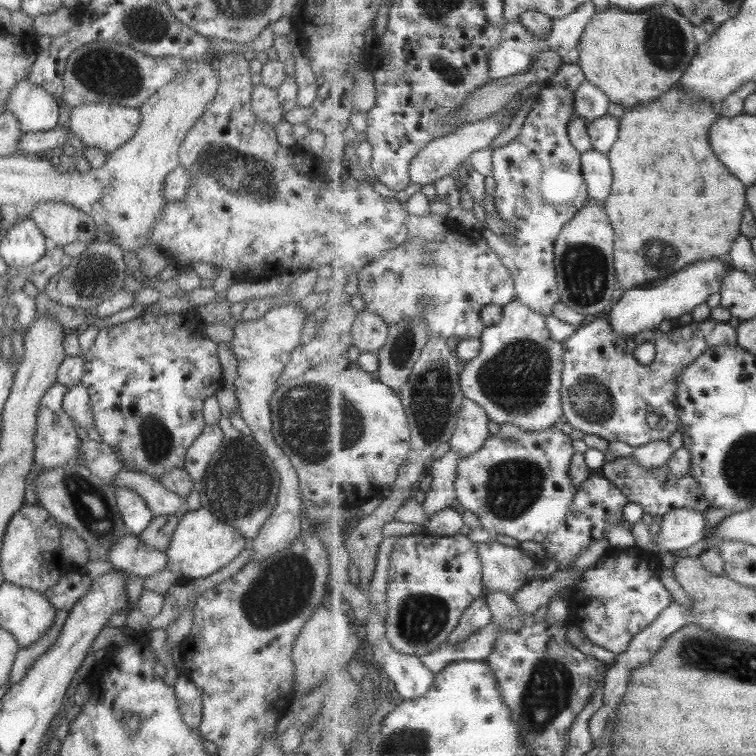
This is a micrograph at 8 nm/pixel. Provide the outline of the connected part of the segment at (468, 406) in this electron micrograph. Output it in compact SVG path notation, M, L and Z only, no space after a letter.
M464 398L459 412L459 420L453 438L450 441L450 450L457 452L462 458L478 452L487 442L489 433L488 412L474 400Z

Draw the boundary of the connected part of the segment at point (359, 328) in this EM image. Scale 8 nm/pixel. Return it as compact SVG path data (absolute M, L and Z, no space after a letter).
M359 304L359 314L352 328L354 346L359 348L362 354L365 352L379 354L381 348L387 344L389 334L390 327L387 322Z

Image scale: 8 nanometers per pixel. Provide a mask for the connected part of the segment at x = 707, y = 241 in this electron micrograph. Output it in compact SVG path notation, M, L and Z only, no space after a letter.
M679 82L655 100L653 107L630 111L621 119L618 141L608 154L615 184L605 207L617 232L614 265L619 286L624 290L653 287L669 275L679 274L687 264L728 257L736 238L742 234L742 220L748 207L747 186L727 170L710 143L711 127L721 117L720 107L700 98L689 98Z

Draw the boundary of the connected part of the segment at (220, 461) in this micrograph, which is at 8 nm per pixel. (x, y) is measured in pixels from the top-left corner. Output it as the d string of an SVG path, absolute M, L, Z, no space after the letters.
M219 417L217 423L222 430L223 441L208 462L203 478L193 487L201 496L201 507L210 510L219 522L232 526L251 542L277 502L280 478L271 459L263 453L252 435L243 435L233 429L228 417Z

